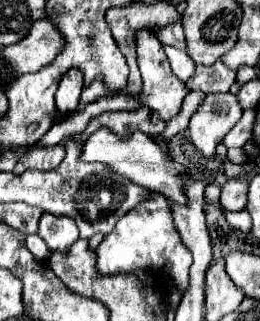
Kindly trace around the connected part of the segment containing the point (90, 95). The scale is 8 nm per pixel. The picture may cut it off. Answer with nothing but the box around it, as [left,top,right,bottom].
[83,86,111,106]

